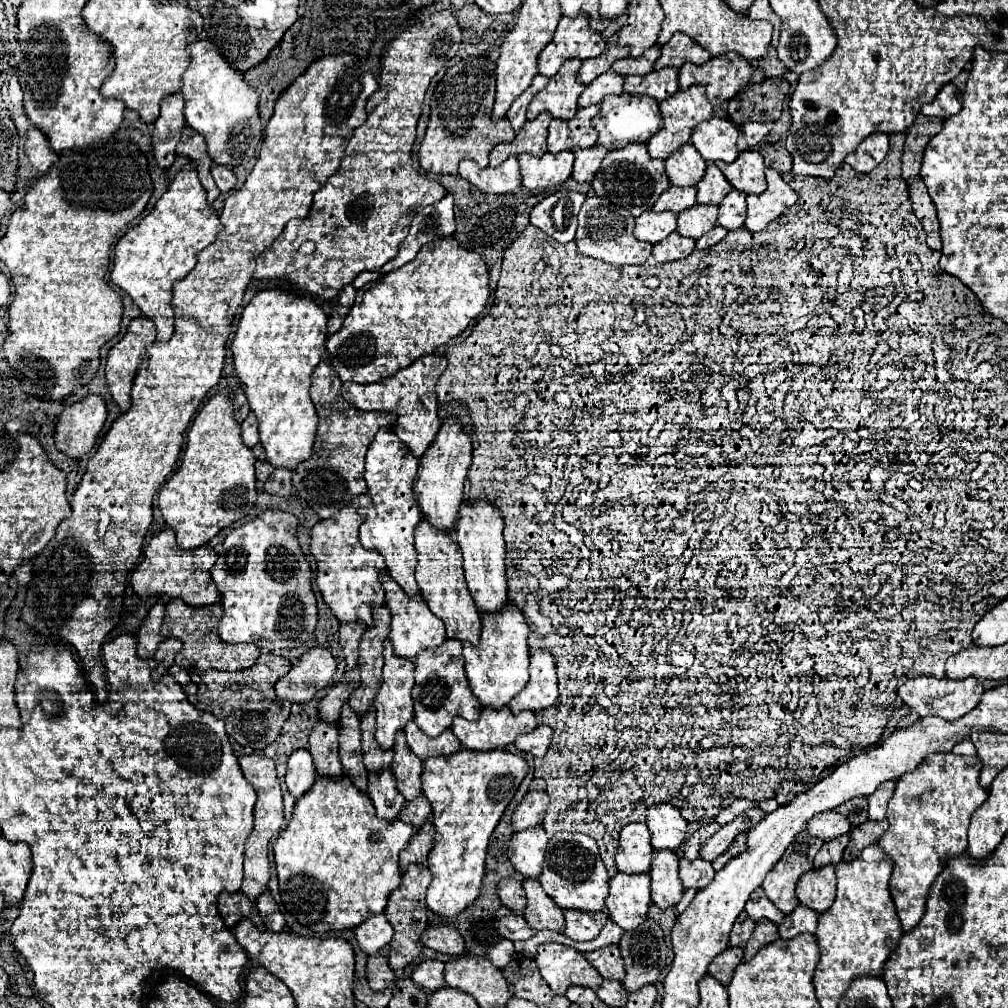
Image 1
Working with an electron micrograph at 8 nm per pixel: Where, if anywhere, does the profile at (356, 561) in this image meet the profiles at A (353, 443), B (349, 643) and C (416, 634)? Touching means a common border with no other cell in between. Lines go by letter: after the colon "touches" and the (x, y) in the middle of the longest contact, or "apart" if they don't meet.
A: touches (343, 506)
B: touches (354, 621)
C: touches (383, 586)

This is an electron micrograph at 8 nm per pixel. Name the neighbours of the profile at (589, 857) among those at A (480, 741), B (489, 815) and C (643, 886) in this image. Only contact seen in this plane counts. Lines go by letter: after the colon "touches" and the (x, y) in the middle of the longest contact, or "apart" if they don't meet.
A: apart
B: apart
C: touches (608, 894)

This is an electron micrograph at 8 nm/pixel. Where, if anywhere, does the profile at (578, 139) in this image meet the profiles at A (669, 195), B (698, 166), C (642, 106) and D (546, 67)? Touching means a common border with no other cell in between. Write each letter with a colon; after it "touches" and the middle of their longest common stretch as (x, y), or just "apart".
A: apart
B: apart
C: touches (593, 125)
D: apart

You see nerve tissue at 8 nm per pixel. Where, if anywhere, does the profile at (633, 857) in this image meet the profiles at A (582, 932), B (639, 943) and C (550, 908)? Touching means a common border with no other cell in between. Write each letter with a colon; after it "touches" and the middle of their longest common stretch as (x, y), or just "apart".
A: apart
B: apart
C: apart

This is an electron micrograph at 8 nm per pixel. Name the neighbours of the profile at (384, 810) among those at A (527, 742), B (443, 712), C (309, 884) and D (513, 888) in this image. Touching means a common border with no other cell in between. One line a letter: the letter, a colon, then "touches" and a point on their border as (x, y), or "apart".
A: apart
B: apart
C: touches (375, 810)
D: apart

